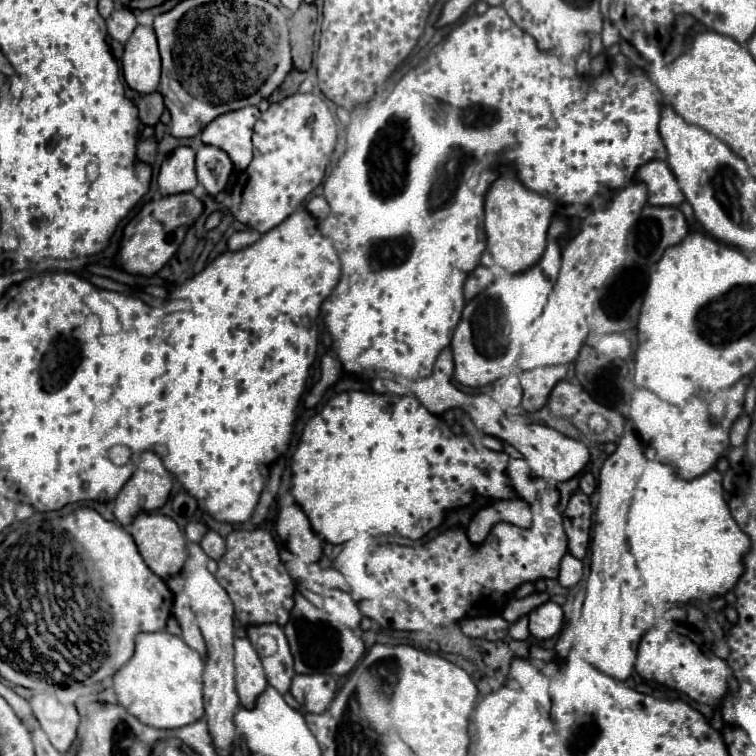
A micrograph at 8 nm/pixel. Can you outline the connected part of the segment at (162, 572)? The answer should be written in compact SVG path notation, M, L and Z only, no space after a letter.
M141 512L135 516L135 520L127 526L131 536L135 538L135 544L139 548L139 554L143 556L145 564L163 580L169 576L181 572L185 560L187 560L187 544L183 530L177 526L177 522L165 514L153 514L153 512Z

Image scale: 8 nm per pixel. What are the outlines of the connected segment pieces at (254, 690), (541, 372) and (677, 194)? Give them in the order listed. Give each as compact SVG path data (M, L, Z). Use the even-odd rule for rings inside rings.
M247 638L235 640L235 688L245 708L253 708L255 698L267 688L267 676L263 672L263 664L259 654L249 644L251 654L241 654L241 646L245 646Z
M543 366L543 368L533 368L529 372L521 374L521 386L523 386L523 402L521 406L527 412L535 412L543 408L549 400L551 388L559 380L563 380L567 374L567 366Z
M653 160L641 166L637 170L635 182L645 182L649 186L649 204L679 206L685 200L673 172L661 160Z

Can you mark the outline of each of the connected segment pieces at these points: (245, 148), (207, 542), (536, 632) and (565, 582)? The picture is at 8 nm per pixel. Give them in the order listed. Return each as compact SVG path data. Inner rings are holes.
M245 106L241 110L221 114L203 130L201 140L225 150L235 168L245 170L251 162L251 132L259 114L257 106Z
M209 530L209 532L203 536L203 540L201 540L201 548L205 550L205 554L207 554L209 558L219 560L219 558L223 556L223 552L225 552L225 540L223 540L217 532Z
M547 602L529 614L529 630L537 640L553 638L565 624L563 608L555 602Z
M565 554L561 562L561 570L559 570L559 584L563 588L571 588L581 578L583 578L583 562L571 554Z

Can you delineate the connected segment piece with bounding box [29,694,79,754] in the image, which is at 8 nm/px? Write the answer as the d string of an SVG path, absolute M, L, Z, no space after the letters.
M35 694L29 698L35 718L39 720L41 728L49 736L51 744L63 754L75 740L79 714L73 704L61 704L53 696Z

